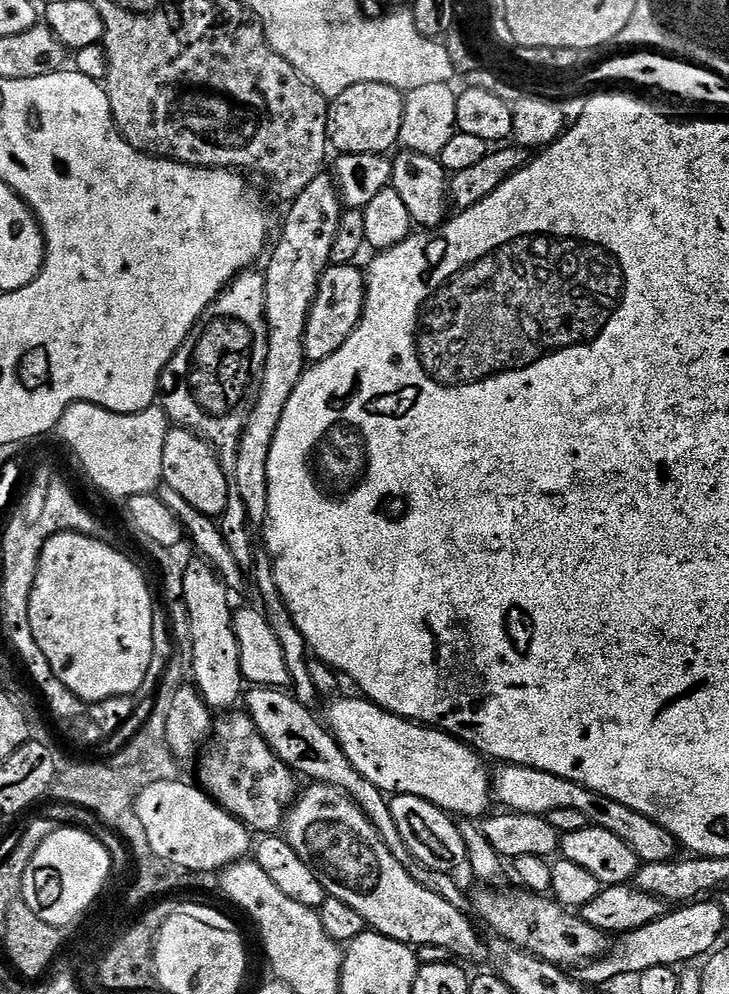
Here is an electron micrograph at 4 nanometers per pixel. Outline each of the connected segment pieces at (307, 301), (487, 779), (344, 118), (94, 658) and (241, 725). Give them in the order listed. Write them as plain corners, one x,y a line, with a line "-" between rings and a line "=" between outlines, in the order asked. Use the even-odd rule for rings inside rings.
322,174
298,194
298,198
291,201
288,217
284,220
284,229
280,237
275,237
274,247
267,257
268,268
263,269
266,282
266,310
268,311
268,365
264,367
264,382
260,386
260,397
257,398
248,423
241,434
240,445
237,448
237,465
230,473
230,484
236,489
245,512
248,515
249,525
267,525
268,511
270,510
270,490
268,489
268,463
270,462
270,446
274,446
274,434
278,430
278,422
282,422
282,410
286,410
286,402
290,402
290,394
294,394
294,386
304,376
306,361
304,358
304,335
306,322
320,285
322,274
332,264
330,250
334,250
334,238
338,238
338,224
345,214
345,207
340,198
340,190
331,175
=
348,696
345,700
336,698
331,701
332,704
328,708
328,720
326,716
326,727
331,732
334,739
340,743
342,750
346,754
346,758
350,758
350,762
354,766
354,770
358,770
358,774
362,774
362,778
366,778
370,782
374,782
374,786
378,786
381,792
385,794
395,794
397,796
403,796
405,798
415,798
418,800
424,800
427,804
433,808
440,808
443,812
447,812
456,818
484,818
489,815
490,809
488,807
494,804
494,793
492,791
492,776
488,768
484,765
485,757
481,753
477,752
475,748
469,746
465,741
449,736
448,733
440,731
435,726
425,726
418,724
414,720
404,720
401,716
395,716
393,712
388,712
384,708
378,707
377,704
372,703
367,698
359,698
355,700
354,697
=
358,82
358,86
342,90
342,94
335,96
328,106
328,139
331,147
340,154
391,153
400,142
404,97
405,93
382,82
=
61,530
54,533
42,546
38,574
34,578
34,590
30,594
30,630
34,634
34,642
38,642
38,650
42,650
42,654
49,660
50,669
61,680
66,692
76,700
85,700
85,705
88,706
119,696
135,697
148,676
148,667
152,664
152,651
156,648
156,612
152,609
152,592
148,589
143,574
136,569
136,564
130,557
123,556
118,549
111,548
102,541
103,539
95,536
83,536
81,532
=
232,710
215,721
207,745
208,755
199,759
200,780
205,792
221,808
248,825
256,834
276,834
283,829
288,809
298,795
297,773
270,750
266,738
258,734
247,711

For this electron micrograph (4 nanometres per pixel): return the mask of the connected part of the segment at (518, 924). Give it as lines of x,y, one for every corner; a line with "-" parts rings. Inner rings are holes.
480,886
476,893
471,893
470,904
473,909
476,907
477,914
496,931
493,933
499,939
526,950
539,960
561,966
580,966
605,955
610,944
609,937
590,926
590,922
586,922
575,911
564,908
544,894
527,890
499,892
498,889
496,886

